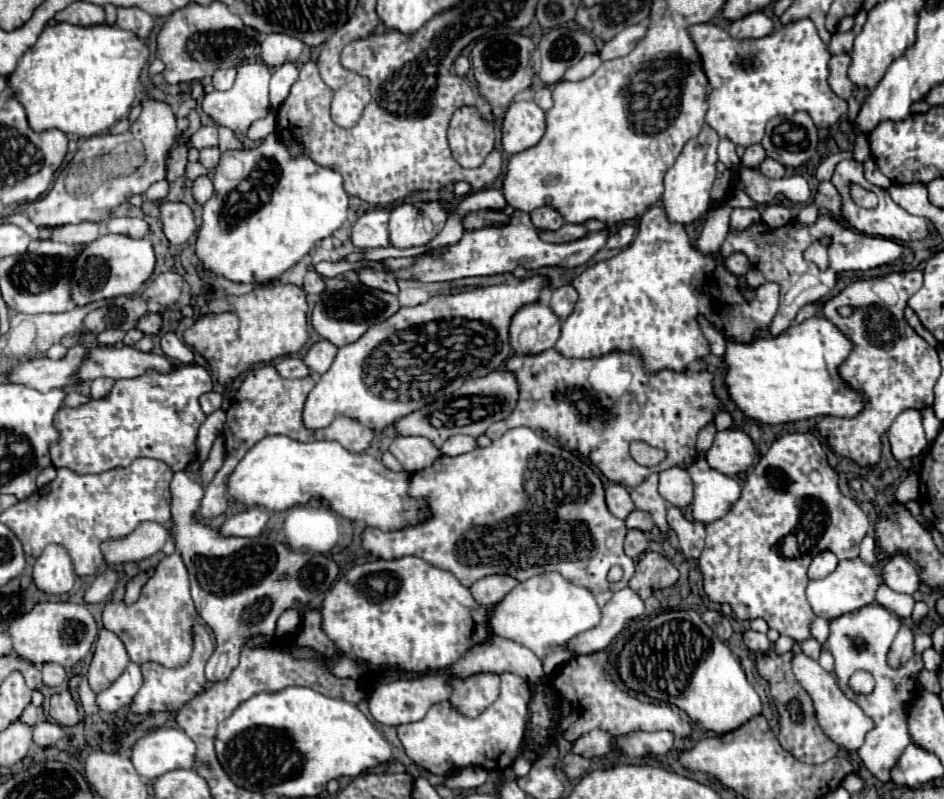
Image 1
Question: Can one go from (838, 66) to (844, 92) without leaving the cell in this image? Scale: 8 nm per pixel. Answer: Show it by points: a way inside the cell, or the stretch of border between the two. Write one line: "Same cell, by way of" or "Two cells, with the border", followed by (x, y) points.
Same cell, by way of (841, 79)

